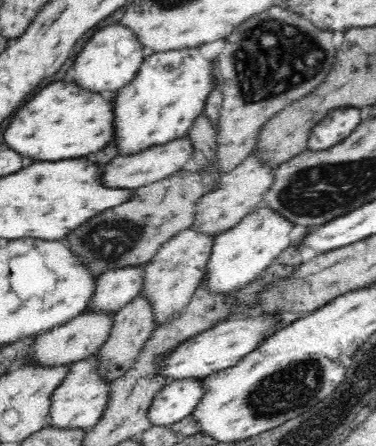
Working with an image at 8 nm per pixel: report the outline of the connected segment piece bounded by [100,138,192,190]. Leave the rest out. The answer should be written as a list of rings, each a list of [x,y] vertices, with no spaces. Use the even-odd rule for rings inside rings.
[[[182,138],[168,144],[151,146],[142,152],[130,156],[116,156],[114,160],[110,160],[102,168],[100,178],[102,178],[102,184],[108,186],[108,188],[134,190],[173,175],[184,167],[190,156],[192,156],[191,141]]]

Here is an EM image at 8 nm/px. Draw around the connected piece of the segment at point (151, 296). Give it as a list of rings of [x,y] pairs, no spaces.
[[[192,228],[184,229],[162,244],[152,260],[142,265],[145,276],[139,296],[146,297],[152,307],[154,328],[172,319],[190,302],[191,296],[205,276],[204,268],[210,258],[214,239],[214,235],[206,235]]]

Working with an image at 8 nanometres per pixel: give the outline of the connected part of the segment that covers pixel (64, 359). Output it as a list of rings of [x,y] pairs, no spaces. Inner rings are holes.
[[[85,311],[72,320],[58,325],[45,333],[42,332],[32,340],[33,351],[25,362],[34,367],[57,367],[58,365],[68,365],[91,358],[108,340],[110,328],[112,328],[112,315],[104,313],[90,313]]]

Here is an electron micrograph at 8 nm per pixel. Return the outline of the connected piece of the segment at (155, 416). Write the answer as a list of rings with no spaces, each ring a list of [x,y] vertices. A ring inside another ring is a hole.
[[[182,379],[167,382],[148,408],[148,419],[152,425],[168,427],[189,416],[204,394],[201,380]]]

